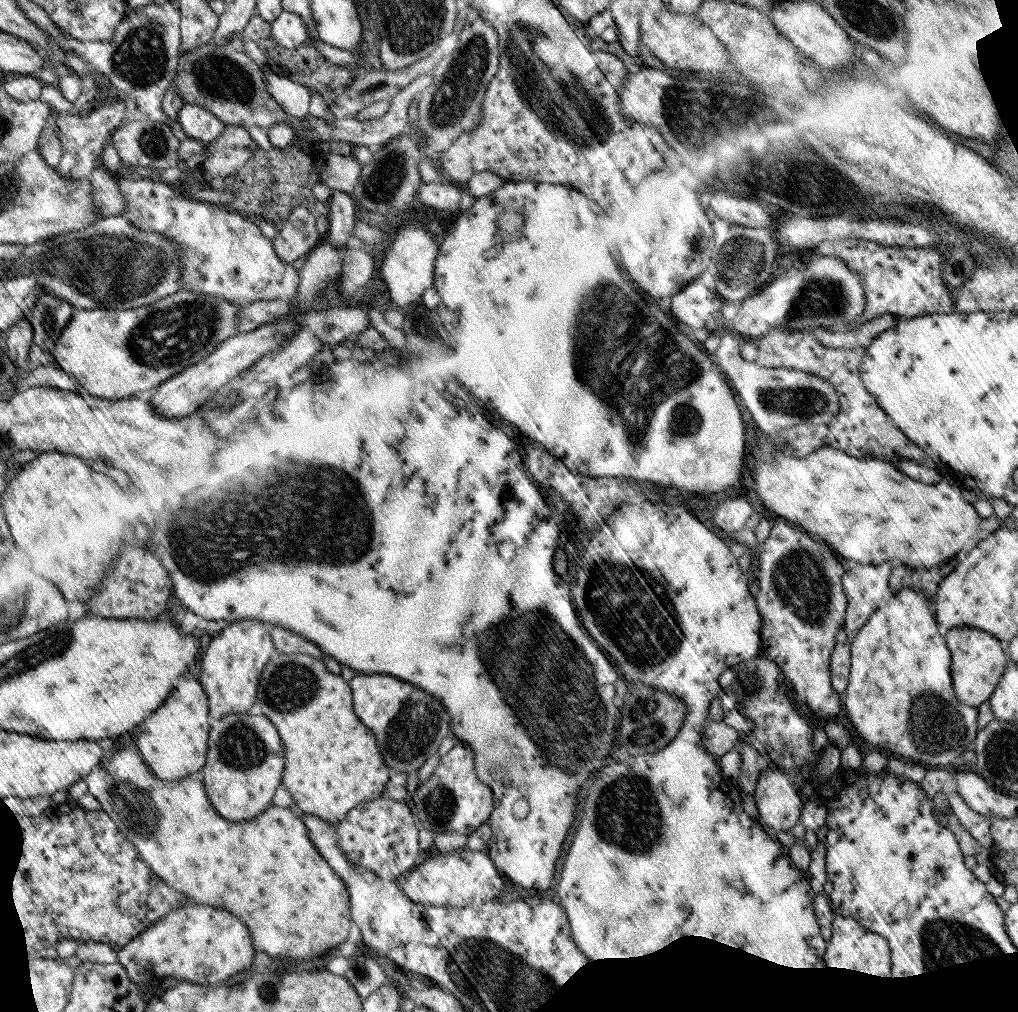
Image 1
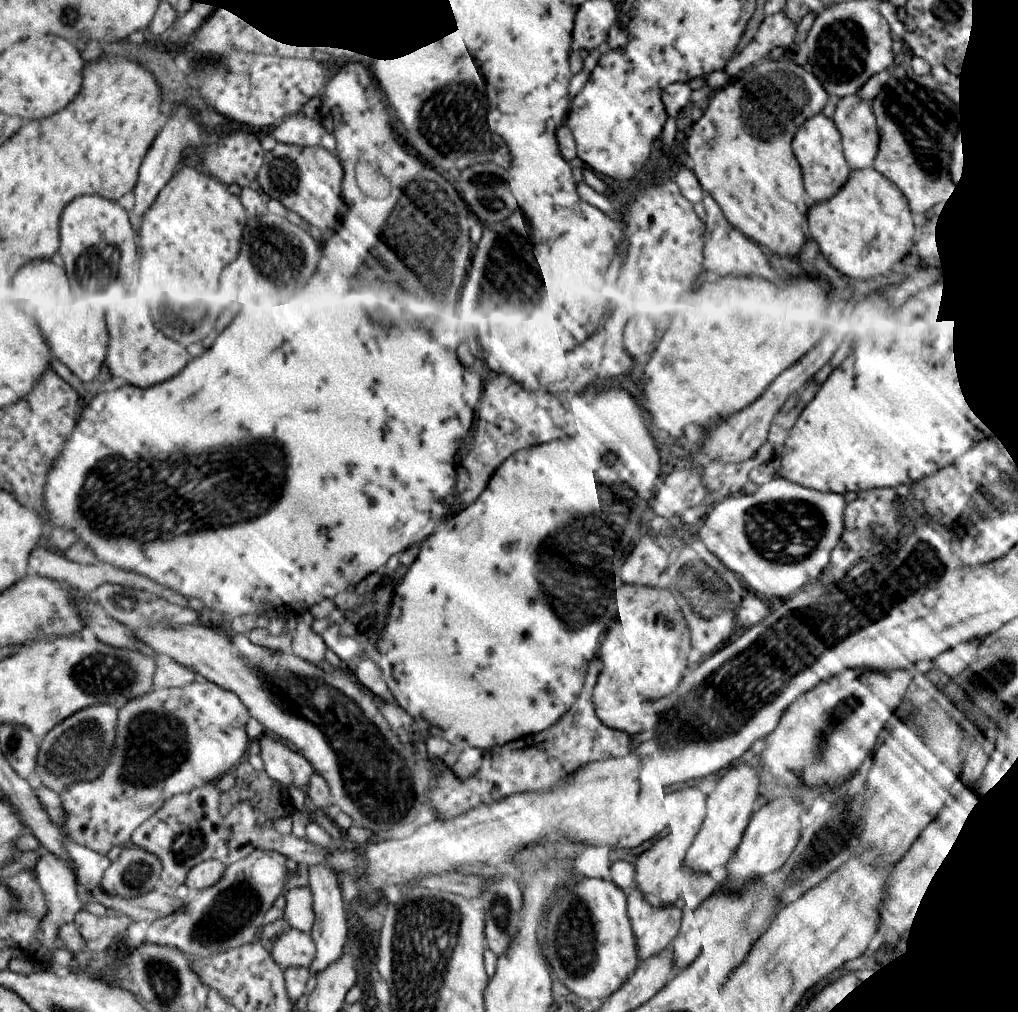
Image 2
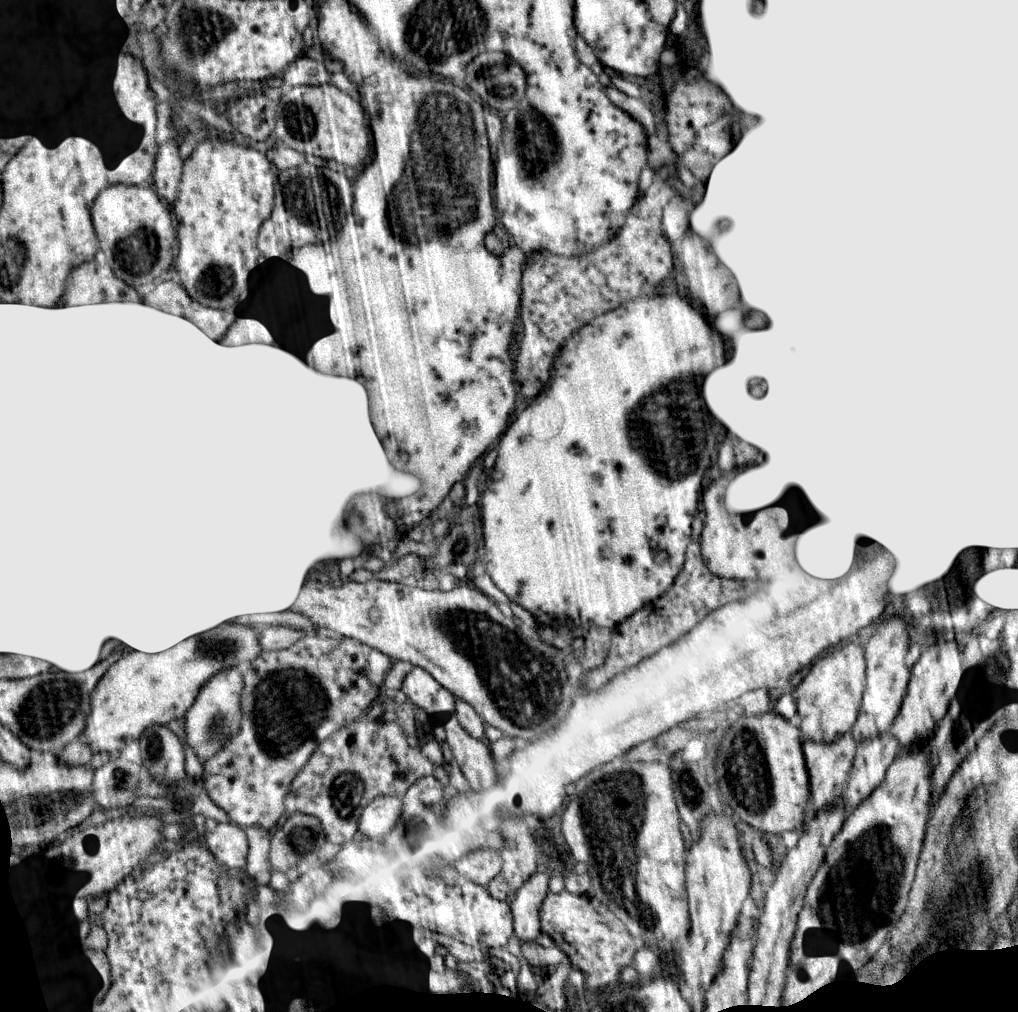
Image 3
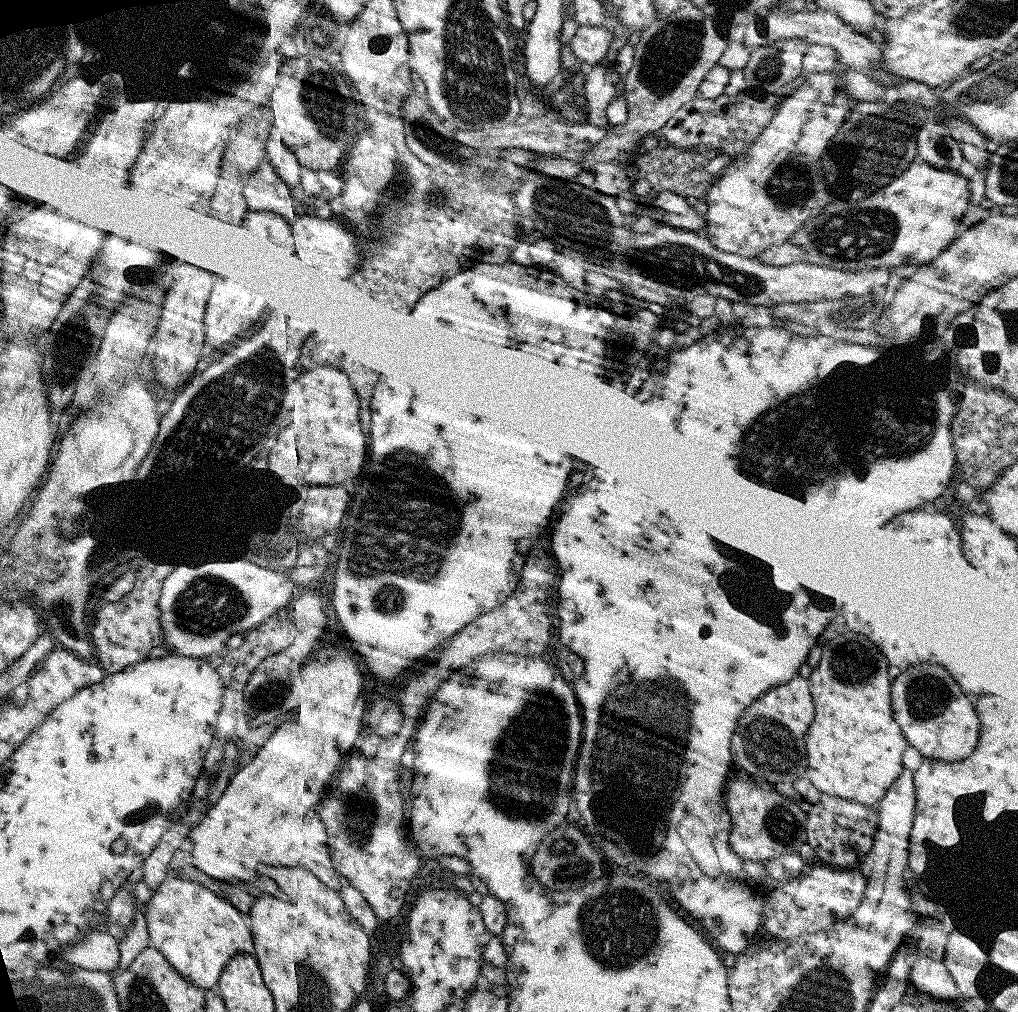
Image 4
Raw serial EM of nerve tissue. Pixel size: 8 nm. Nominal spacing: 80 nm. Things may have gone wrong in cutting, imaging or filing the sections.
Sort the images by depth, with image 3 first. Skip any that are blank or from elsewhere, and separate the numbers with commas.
3, 2, 4, 1

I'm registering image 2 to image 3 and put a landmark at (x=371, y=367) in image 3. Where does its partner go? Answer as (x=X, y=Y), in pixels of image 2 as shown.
(x=315, y=437)

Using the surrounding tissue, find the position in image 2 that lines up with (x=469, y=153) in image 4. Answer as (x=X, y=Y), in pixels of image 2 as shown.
(x=453, y=867)

